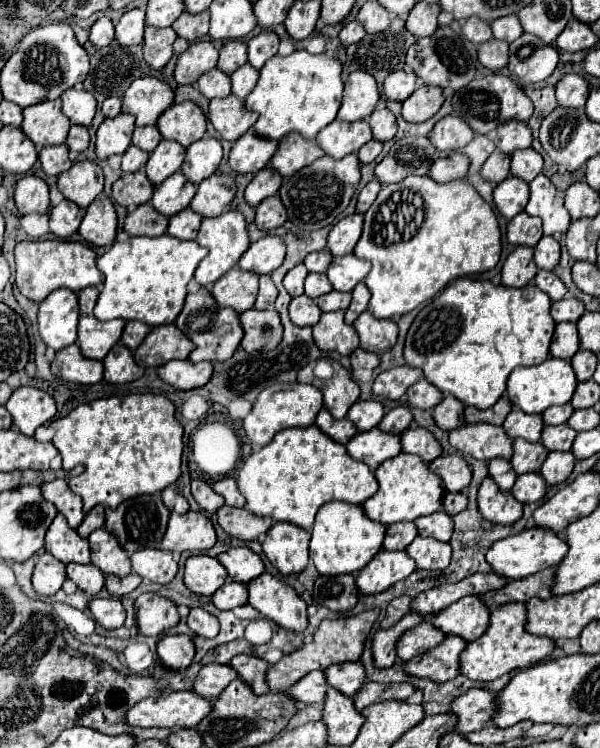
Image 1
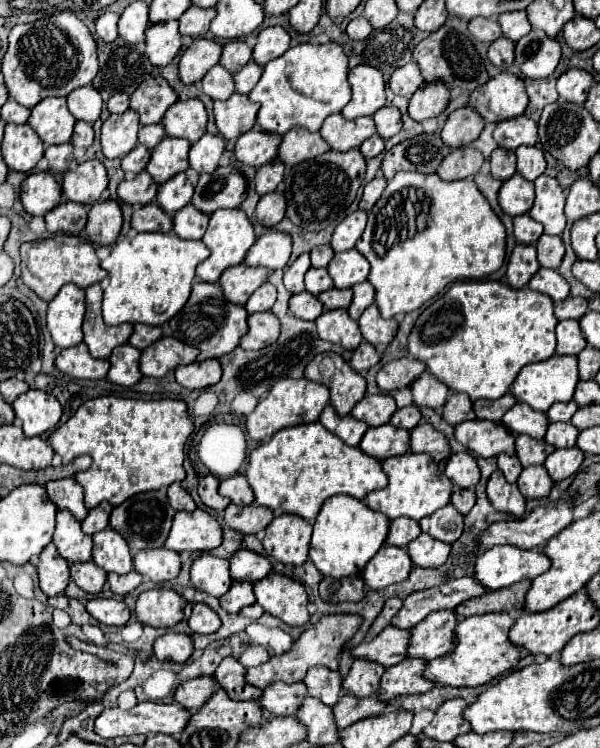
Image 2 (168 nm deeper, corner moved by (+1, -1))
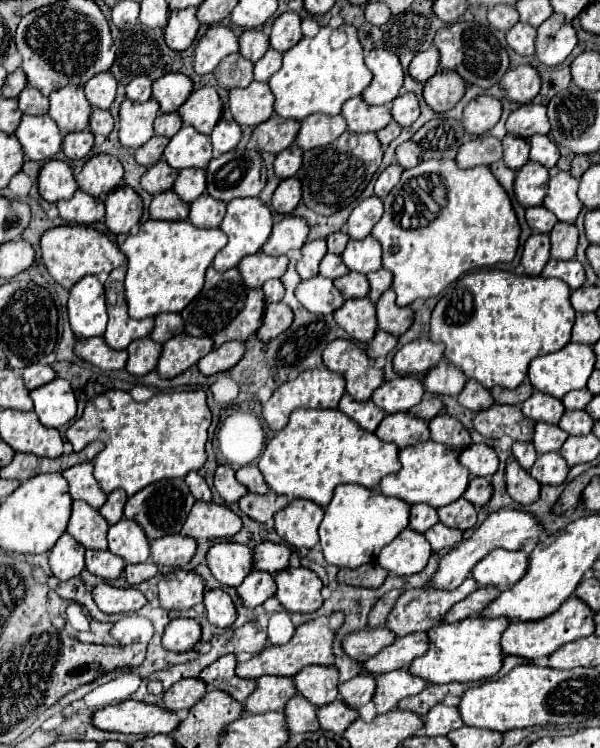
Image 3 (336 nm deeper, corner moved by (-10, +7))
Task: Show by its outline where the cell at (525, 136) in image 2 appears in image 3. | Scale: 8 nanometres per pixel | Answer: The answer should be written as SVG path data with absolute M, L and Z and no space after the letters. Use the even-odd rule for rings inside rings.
M524 104L506 120L506 130L520 138L530 138L536 134L547 135L550 129L546 108L542 104Z

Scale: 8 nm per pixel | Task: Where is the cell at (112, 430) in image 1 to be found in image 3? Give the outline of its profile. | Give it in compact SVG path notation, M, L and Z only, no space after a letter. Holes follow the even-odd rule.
M108 390L106 396L110 400L108 410L96 410L94 404L88 402L82 418L66 432L74 452L80 452L94 440L106 444L94 460L94 476L106 494L124 488L126 494L132 496L148 484L166 478L184 478L190 470L204 466L208 428L212 422L204 390L154 394L146 402L136 402L124 390Z

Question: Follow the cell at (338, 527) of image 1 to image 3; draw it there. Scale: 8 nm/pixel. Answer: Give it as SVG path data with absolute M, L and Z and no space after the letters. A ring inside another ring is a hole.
M340 484L334 490L334 498L326 508L320 524L320 544L328 564L342 568L358 568L374 562L380 550L390 544L404 528L408 528L410 504L400 498L384 496L380 490L372 490L358 484Z

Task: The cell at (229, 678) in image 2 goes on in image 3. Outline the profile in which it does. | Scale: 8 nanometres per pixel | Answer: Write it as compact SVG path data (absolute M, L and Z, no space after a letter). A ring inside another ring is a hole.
M226 654L222 658L218 658L214 664L210 664L208 668L204 668L200 672L200 680L212 690L222 690L228 696L232 696L238 702L244 702L248 698L248 692L252 692L252 688L256 686L256 680L244 680L238 678L236 672L236 658L234 654Z

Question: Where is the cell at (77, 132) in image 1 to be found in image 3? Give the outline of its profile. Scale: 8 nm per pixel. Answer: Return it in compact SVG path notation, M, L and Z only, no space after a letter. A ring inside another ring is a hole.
M96 108L96 110L92 112L92 116L90 116L90 130L92 130L94 134L104 134L104 136L108 136L108 134L112 132L112 128L114 128L114 118L112 118L112 114L110 114L108 110Z

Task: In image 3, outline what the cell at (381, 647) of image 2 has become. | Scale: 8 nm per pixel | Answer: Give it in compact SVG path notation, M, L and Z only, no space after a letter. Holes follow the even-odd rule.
M384 626L380 628L362 628L358 632L350 632L350 636L344 636L342 650L356 662L364 662L372 656L376 656L382 648L392 644L396 636L388 632Z

